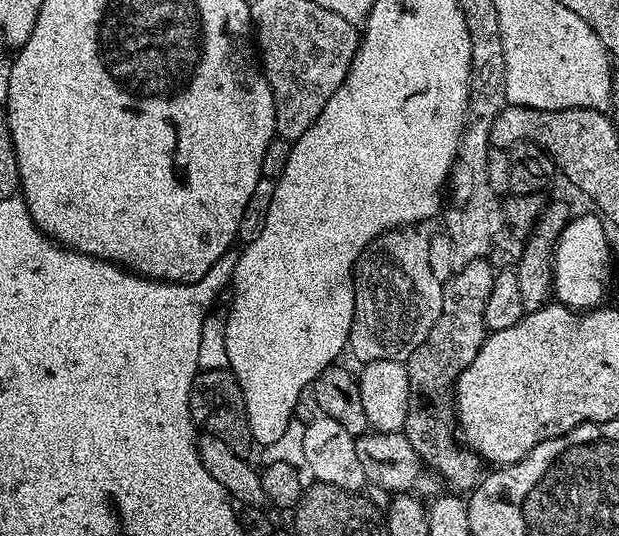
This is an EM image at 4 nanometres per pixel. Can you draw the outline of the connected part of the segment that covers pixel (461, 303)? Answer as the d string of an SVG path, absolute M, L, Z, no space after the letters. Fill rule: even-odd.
M485 259L466 261L469 262L466 265L464 262L451 280L442 284L443 307L439 319L435 319L435 327L431 327L427 339L407 358L409 406L403 430L422 462L428 468L430 465L457 495L476 489L483 476L482 455L462 444L455 432L455 386L457 377L473 362L485 342L485 304L495 276L495 269Z

